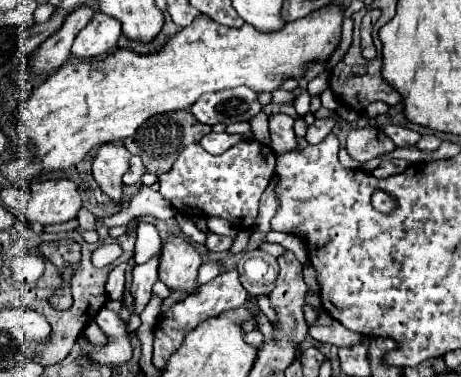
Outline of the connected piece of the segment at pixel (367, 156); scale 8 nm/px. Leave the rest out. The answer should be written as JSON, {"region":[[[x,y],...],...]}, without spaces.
{"region":[[[373,126],[357,128],[351,130],[347,136],[347,152],[357,162],[369,162],[393,150],[395,144],[391,144],[391,140],[381,132],[381,128],[373,128]]]}

